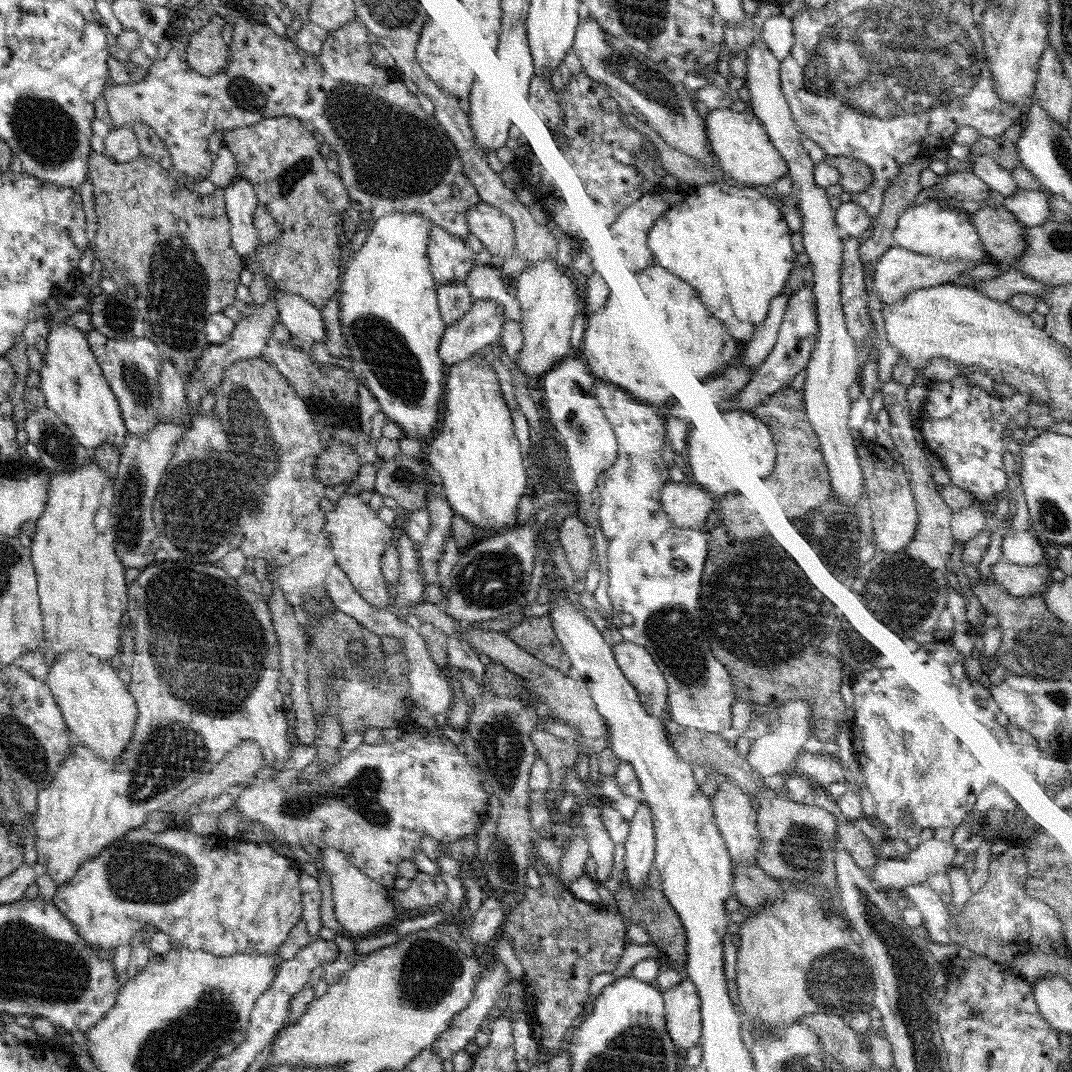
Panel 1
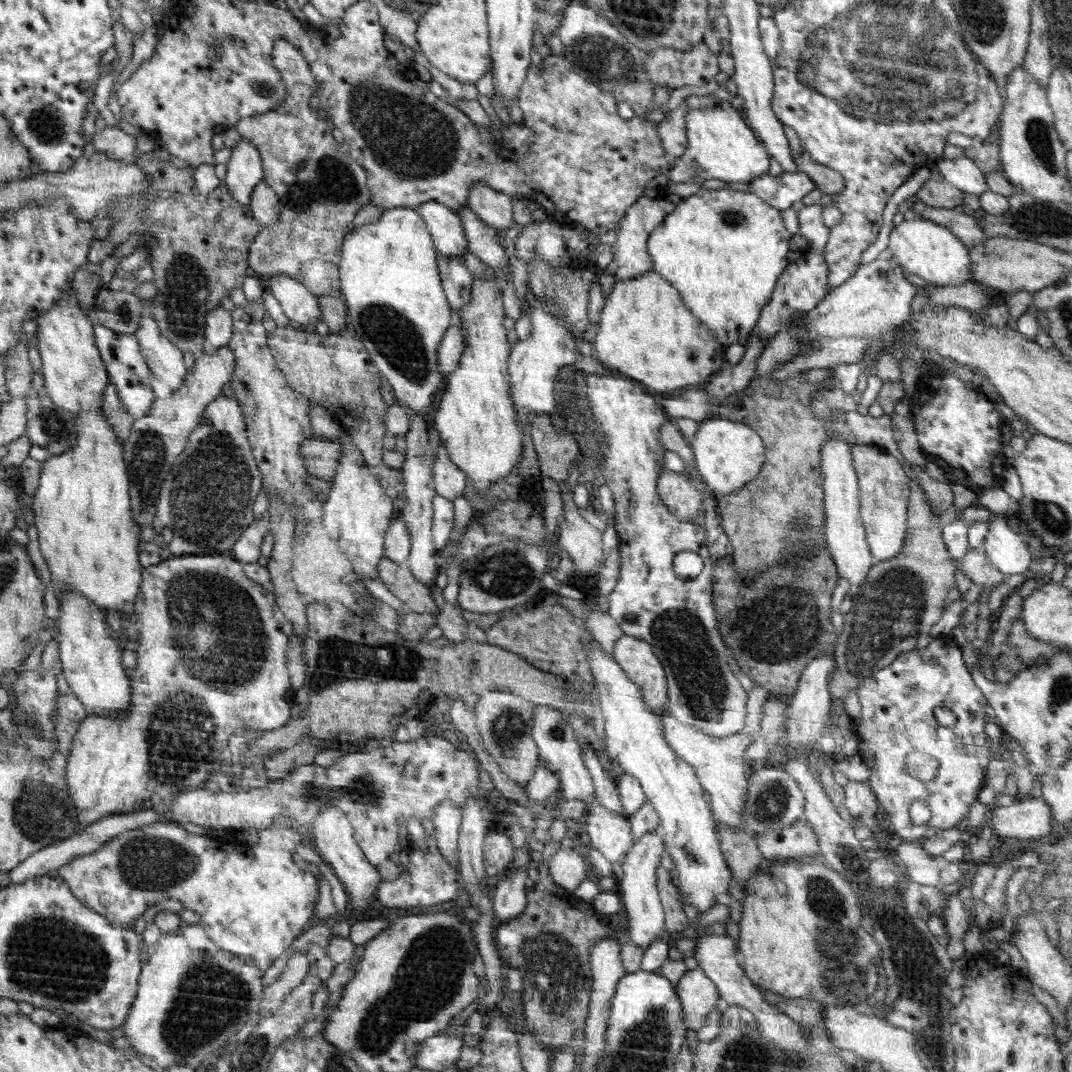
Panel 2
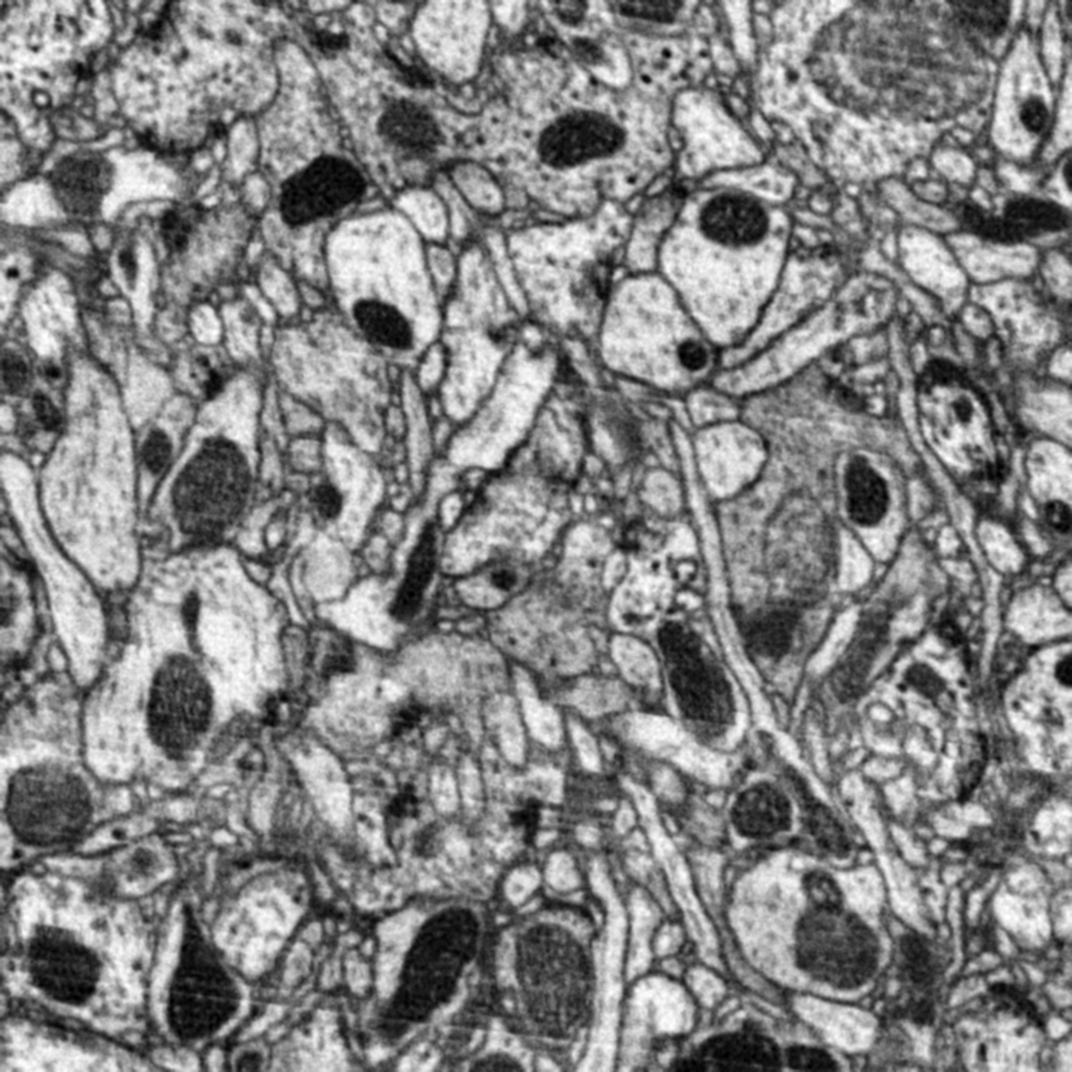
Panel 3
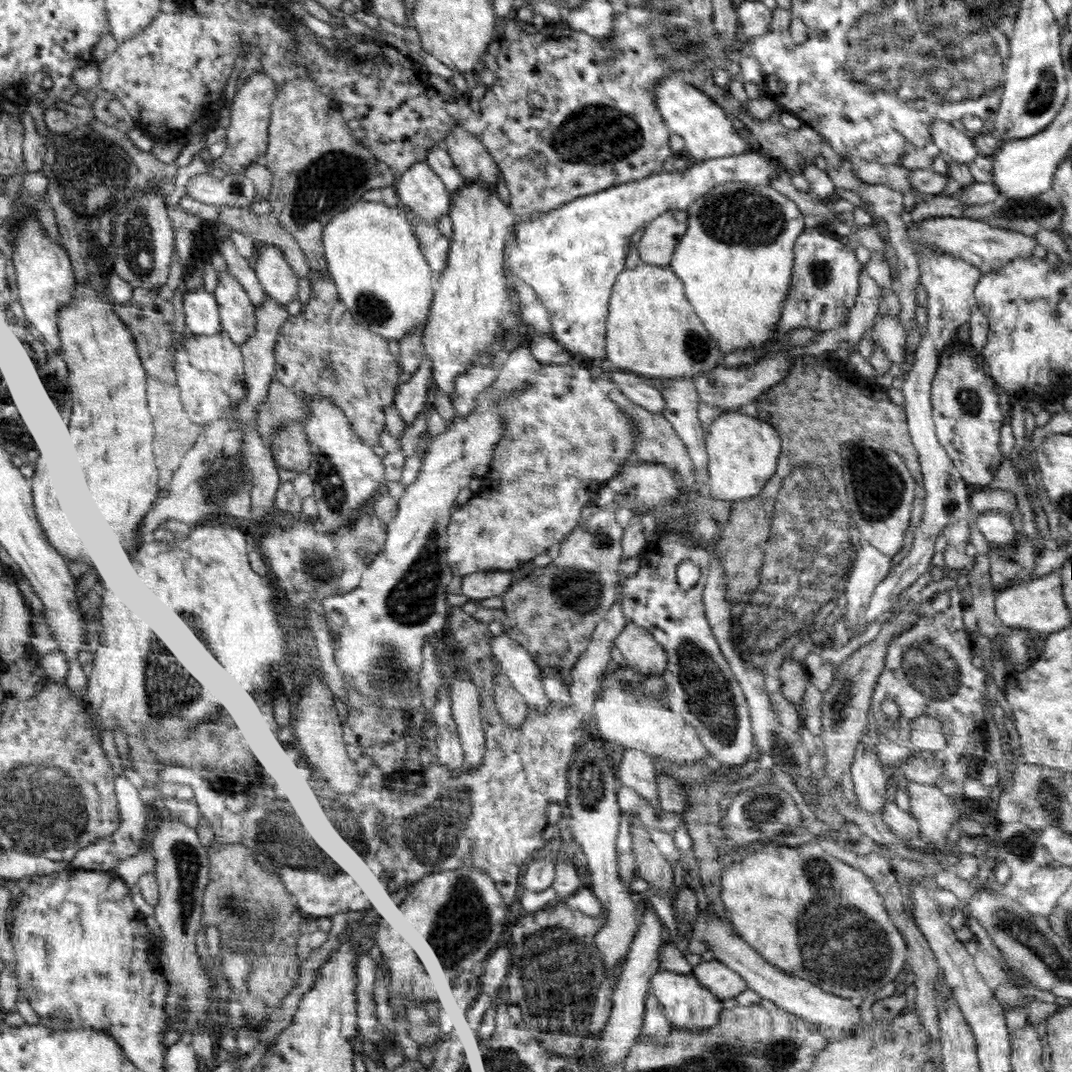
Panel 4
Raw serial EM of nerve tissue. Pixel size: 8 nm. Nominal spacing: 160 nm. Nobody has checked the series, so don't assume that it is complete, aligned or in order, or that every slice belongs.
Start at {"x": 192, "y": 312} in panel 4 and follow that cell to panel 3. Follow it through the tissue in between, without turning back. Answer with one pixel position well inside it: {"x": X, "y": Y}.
{"x": 206, "y": 326}

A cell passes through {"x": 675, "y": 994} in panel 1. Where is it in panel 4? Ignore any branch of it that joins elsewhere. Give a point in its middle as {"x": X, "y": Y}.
{"x": 725, "y": 984}

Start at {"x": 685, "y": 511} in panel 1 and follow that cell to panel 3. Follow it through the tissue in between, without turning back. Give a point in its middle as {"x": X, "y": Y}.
{"x": 662, "y": 493}

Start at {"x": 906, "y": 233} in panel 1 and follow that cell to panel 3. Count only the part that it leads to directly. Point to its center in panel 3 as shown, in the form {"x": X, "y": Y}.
{"x": 924, "y": 256}

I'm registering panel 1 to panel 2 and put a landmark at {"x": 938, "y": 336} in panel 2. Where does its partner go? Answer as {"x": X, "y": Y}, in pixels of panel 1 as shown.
{"x": 945, "y": 331}

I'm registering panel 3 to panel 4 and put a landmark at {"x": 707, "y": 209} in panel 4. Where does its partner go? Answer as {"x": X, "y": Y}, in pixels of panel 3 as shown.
{"x": 698, "y": 215}

